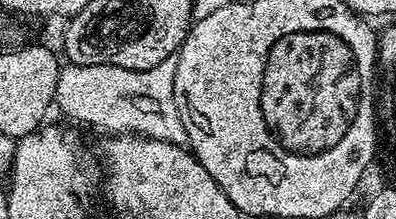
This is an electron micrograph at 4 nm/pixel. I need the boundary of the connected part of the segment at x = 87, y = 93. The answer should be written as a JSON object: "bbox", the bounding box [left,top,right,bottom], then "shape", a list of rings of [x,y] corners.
{"bbox":[55,55,186,143],"shape":[[[176,55],[159,61],[150,71],[132,71],[119,69],[119,65],[75,65],[73,69],[62,66],[59,73],[59,85],[55,100],[56,110],[61,110],[69,119],[78,119],[81,123],[90,123],[93,127],[102,127],[105,133],[136,133],[148,139],[158,139],[168,143],[186,142],[183,121],[179,121],[179,109],[175,109],[175,65]]]}

